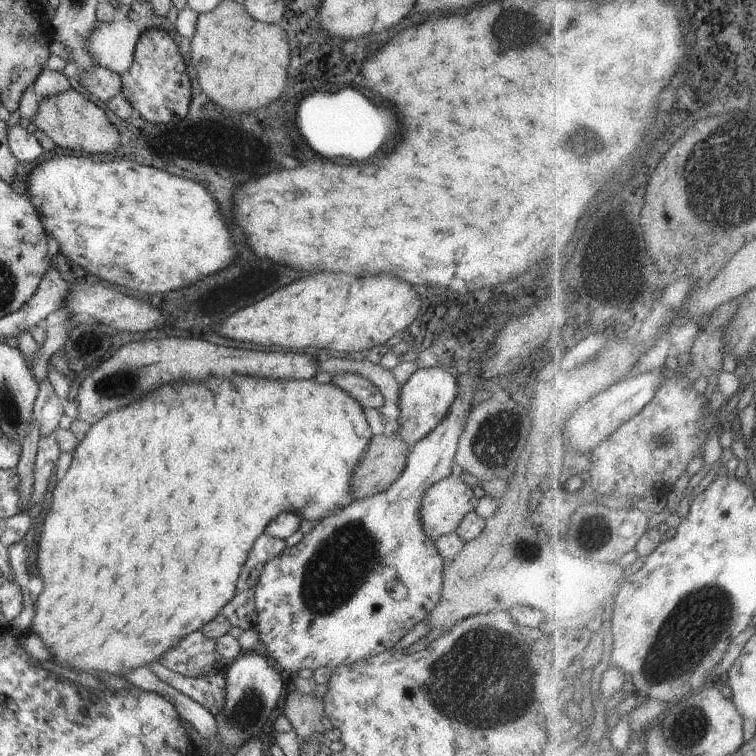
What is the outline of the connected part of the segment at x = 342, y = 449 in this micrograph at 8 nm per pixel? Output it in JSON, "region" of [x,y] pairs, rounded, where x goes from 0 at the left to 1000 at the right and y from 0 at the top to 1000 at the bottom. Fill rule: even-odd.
{"region":[[[307,495],[299,500],[275,497],[270,505],[233,505],[220,508],[172,537],[156,540],[119,562],[111,581],[97,595],[97,607],[85,632],[75,635],[69,651],[69,667],[58,685],[53,704],[48,749],[57,765],[58,779],[45,795],[46,813],[38,837],[50,839],[66,861],[66,873],[95,884],[143,892],[164,892],[172,884],[208,874],[225,856],[263,835],[312,786],[313,767],[331,730],[331,720],[349,705],[349,698],[365,680],[390,677],[406,688],[426,688],[446,676],[452,657],[464,659],[462,638],[489,581],[489,563],[480,540],[460,520],[442,507],[423,507],[418,501],[349,503],[339,497]]]}

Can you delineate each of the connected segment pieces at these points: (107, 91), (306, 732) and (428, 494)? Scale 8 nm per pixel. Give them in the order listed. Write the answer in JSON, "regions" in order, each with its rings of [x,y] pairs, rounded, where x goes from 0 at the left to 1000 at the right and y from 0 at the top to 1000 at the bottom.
{"regions":[[[[119,87],[106,97],[104,108],[122,127],[140,135],[160,122],[159,99],[136,87]]],[[[394,913],[381,918],[372,943],[388,958],[397,978],[406,978],[418,970],[415,955],[430,947],[427,926],[415,923],[414,917],[402,918]]],[[[595,628],[581,635],[562,648],[554,664],[556,688],[562,706],[571,714],[590,706],[602,704],[608,689],[623,676],[628,675],[632,661],[624,651],[624,644],[615,639],[610,631]]]]}

